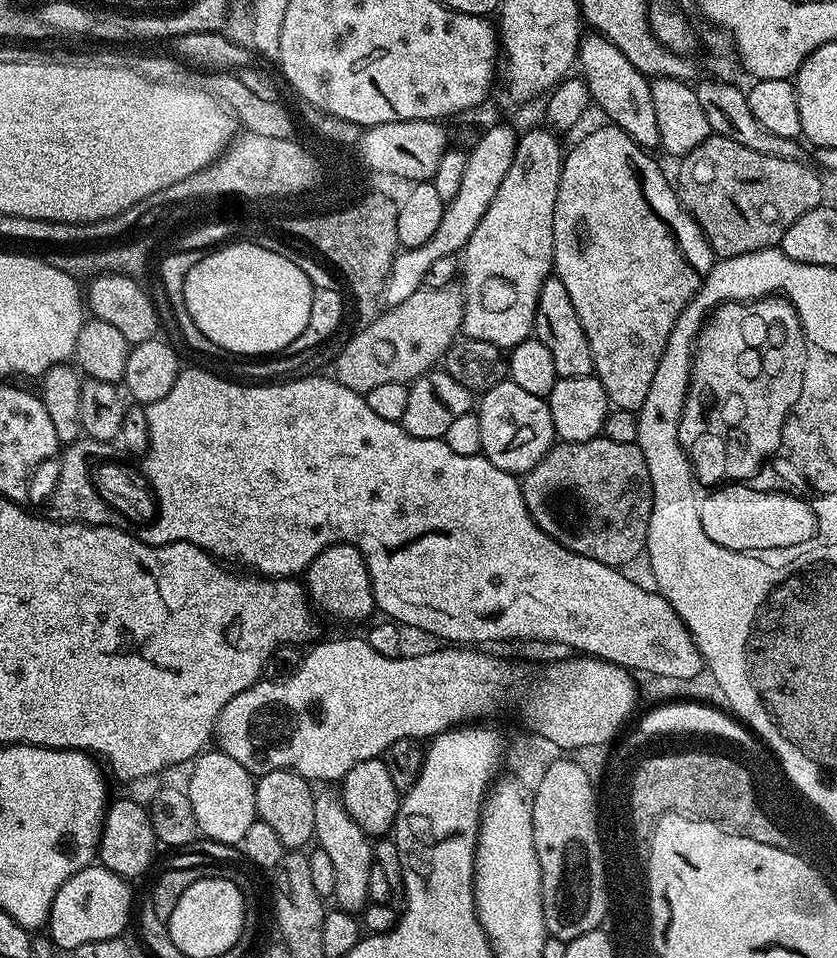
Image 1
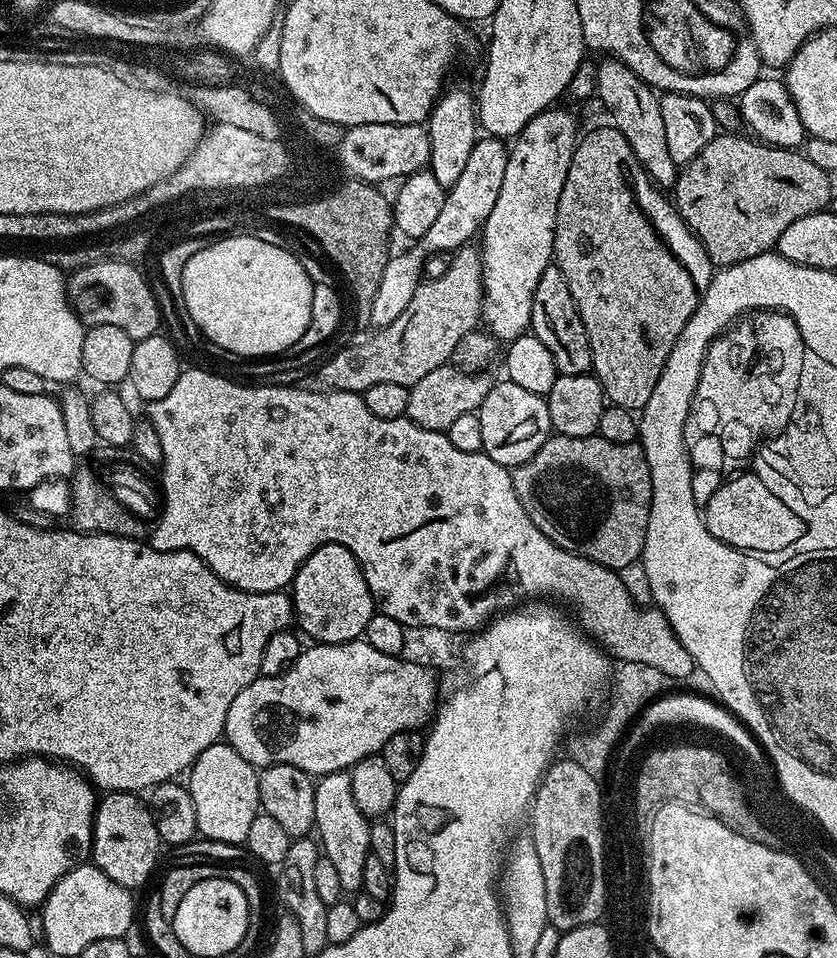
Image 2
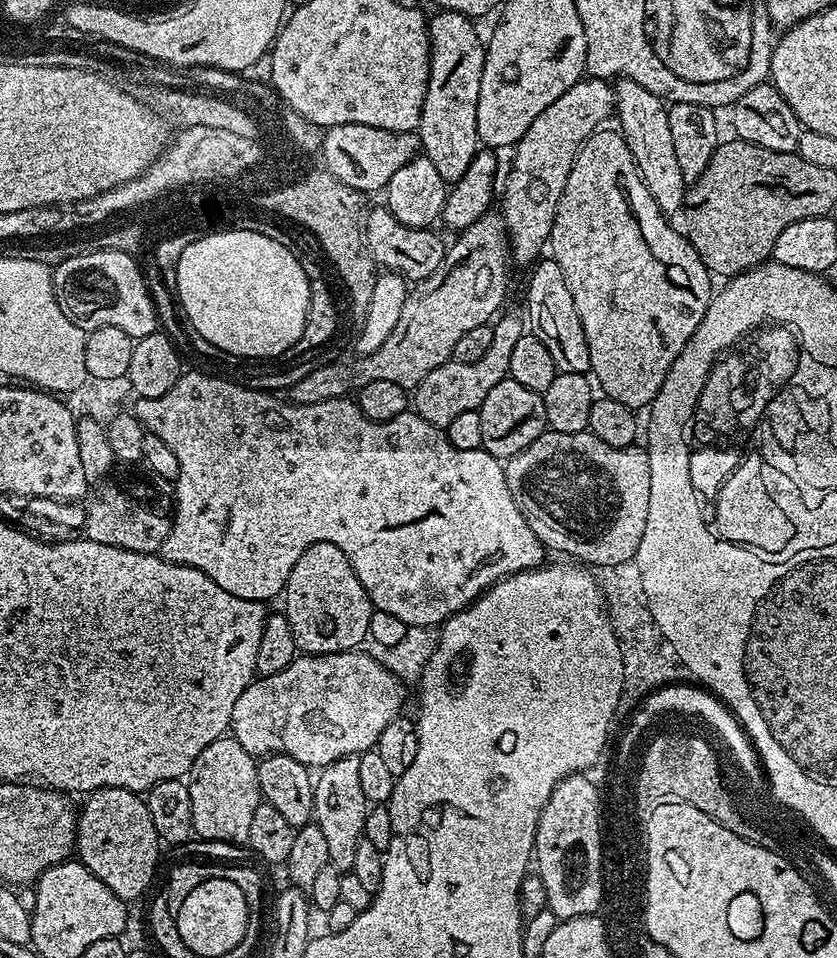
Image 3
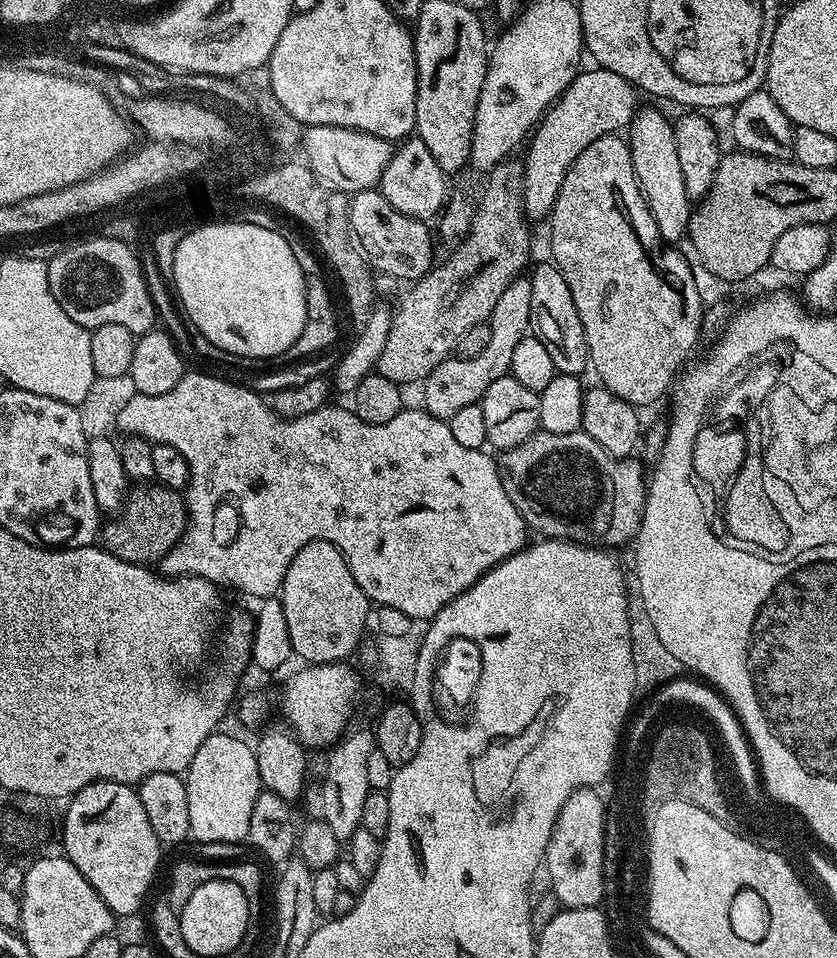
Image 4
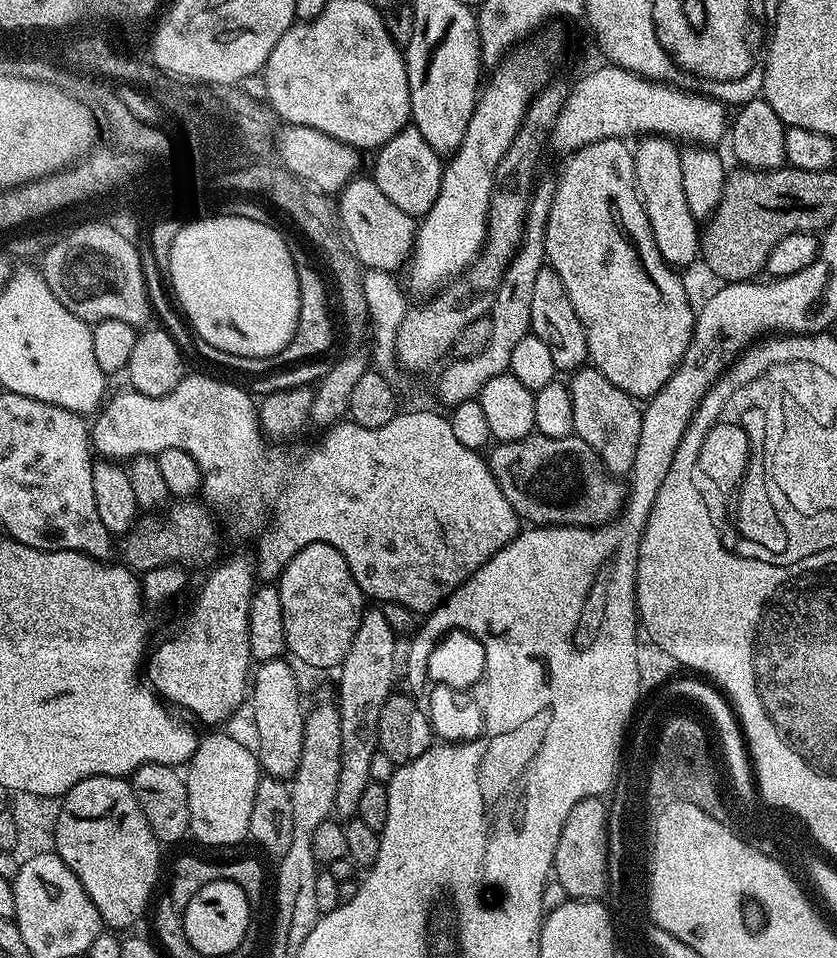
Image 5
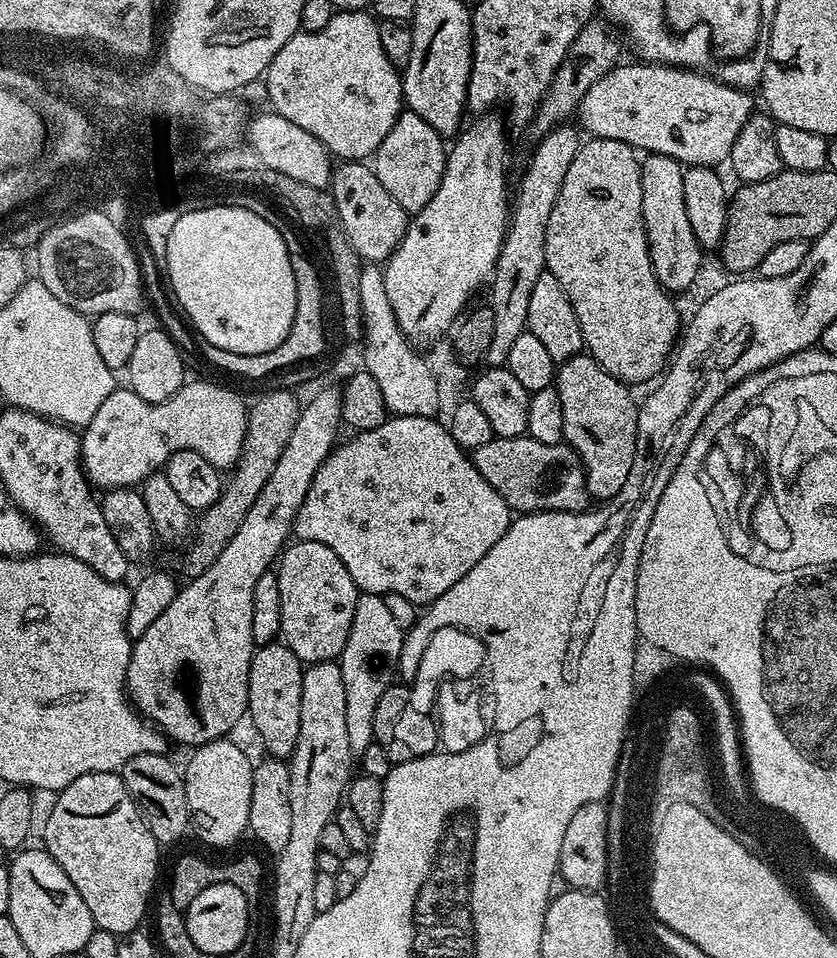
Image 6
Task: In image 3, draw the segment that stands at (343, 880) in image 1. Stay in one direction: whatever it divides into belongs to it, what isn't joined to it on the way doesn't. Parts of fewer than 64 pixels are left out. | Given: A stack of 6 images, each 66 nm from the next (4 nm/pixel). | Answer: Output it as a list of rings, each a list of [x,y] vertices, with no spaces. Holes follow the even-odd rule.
[[[354,755],[338,758],[338,762],[330,762],[319,769],[312,786],[314,822],[326,837],[331,863],[341,870],[351,870],[354,866],[354,854],[358,851],[358,842],[364,839],[366,814],[370,807],[370,801],[366,794],[362,794],[362,785],[358,779],[359,761],[359,755]]]

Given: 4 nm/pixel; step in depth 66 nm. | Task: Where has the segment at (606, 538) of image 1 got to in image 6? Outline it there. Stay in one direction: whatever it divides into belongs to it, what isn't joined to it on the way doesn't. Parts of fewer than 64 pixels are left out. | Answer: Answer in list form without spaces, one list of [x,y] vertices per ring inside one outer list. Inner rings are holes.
[[[527,434],[514,438],[493,436],[485,445],[473,449],[470,455],[478,474],[502,494],[513,513],[583,512],[589,507],[584,466],[568,444],[538,442]]]

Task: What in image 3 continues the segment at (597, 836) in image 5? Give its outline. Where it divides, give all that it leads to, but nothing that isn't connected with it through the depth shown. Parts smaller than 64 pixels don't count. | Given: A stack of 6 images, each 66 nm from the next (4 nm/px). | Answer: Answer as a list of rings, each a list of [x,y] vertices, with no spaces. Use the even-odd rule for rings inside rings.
[[[577,774],[558,782],[542,810],[536,831],[534,868],[546,890],[547,911],[552,911],[557,921],[591,916],[590,909],[595,908],[600,897],[602,849],[597,823],[602,819],[602,792],[600,796],[595,782],[588,778]]]

